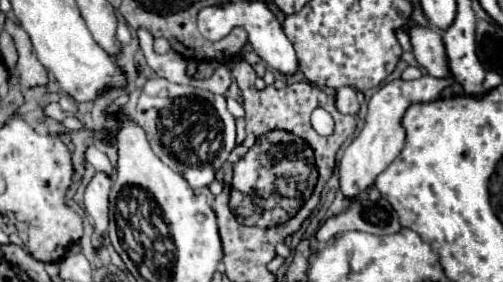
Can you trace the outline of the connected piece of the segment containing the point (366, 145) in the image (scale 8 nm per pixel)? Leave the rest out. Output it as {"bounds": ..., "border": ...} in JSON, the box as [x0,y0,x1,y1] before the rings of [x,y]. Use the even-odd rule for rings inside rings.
{"bounds":[339,75,455,201],"border":[[[423,75],[415,81],[395,79],[395,81],[387,83],[385,87],[381,87],[371,97],[365,127],[361,129],[357,139],[353,139],[353,143],[345,149],[345,153],[341,157],[341,163],[339,163],[339,185],[341,185],[341,193],[347,201],[351,201],[359,193],[367,191],[375,183],[377,175],[401,153],[403,143],[405,143],[405,131],[401,127],[401,117],[407,111],[407,107],[417,103],[417,101],[439,99],[441,91],[445,87],[453,85],[453,83],[455,83],[453,77],[439,79],[439,77],[433,77],[433,75]]]}

